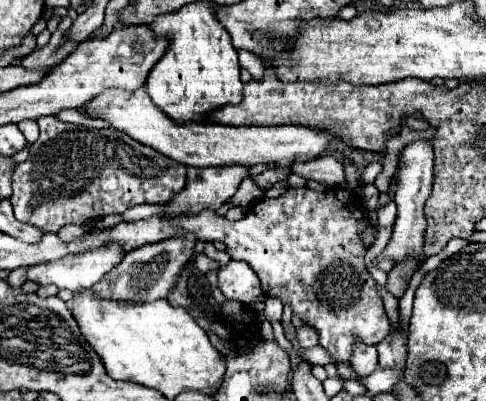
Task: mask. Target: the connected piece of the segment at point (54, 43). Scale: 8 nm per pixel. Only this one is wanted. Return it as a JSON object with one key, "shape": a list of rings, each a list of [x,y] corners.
{"shape":[[[62,17],[58,23],[58,29],[52,33],[48,45],[40,47],[34,53],[30,53],[28,57],[24,57],[20,61],[20,67],[30,67],[34,71],[36,71],[36,67],[50,69],[50,67],[58,65],[62,59],[66,59],[76,49],[76,43],[64,43],[64,33],[70,29],[70,25],[72,25],[70,17]]]}

